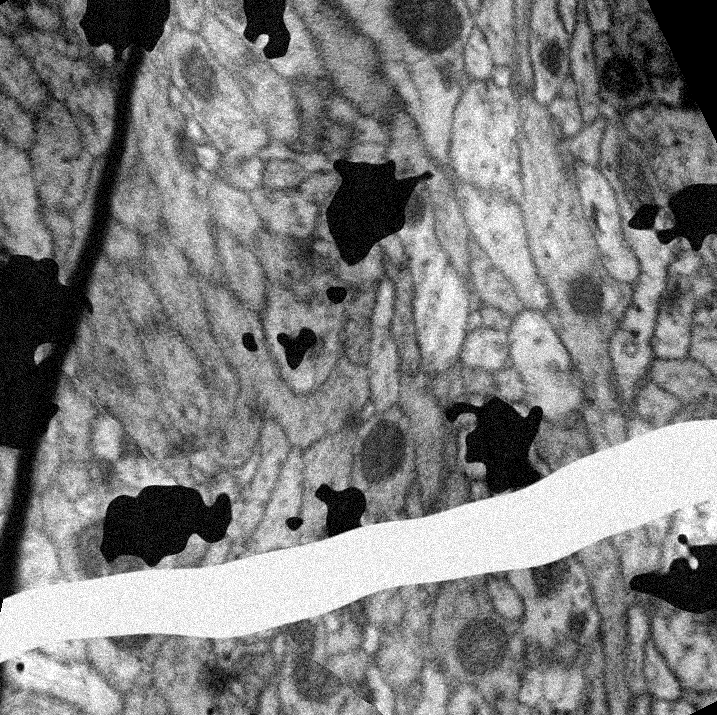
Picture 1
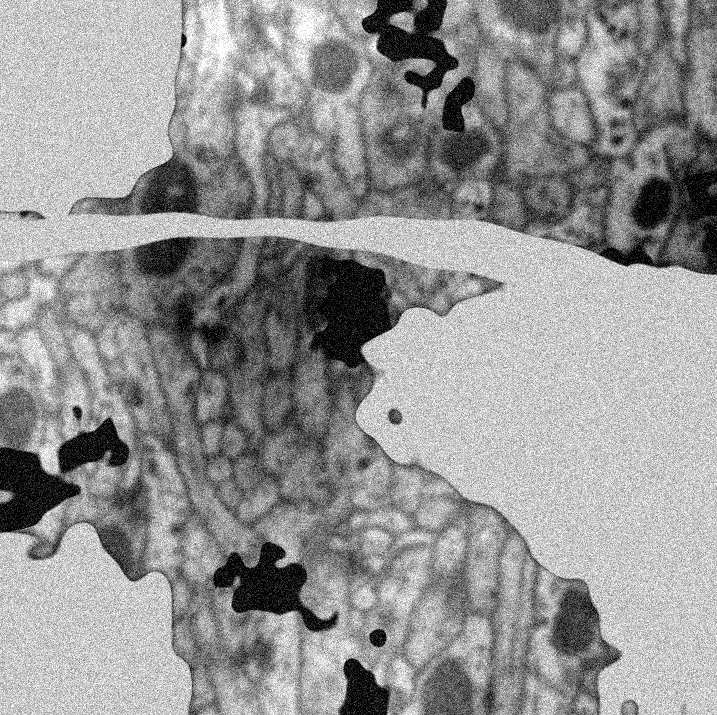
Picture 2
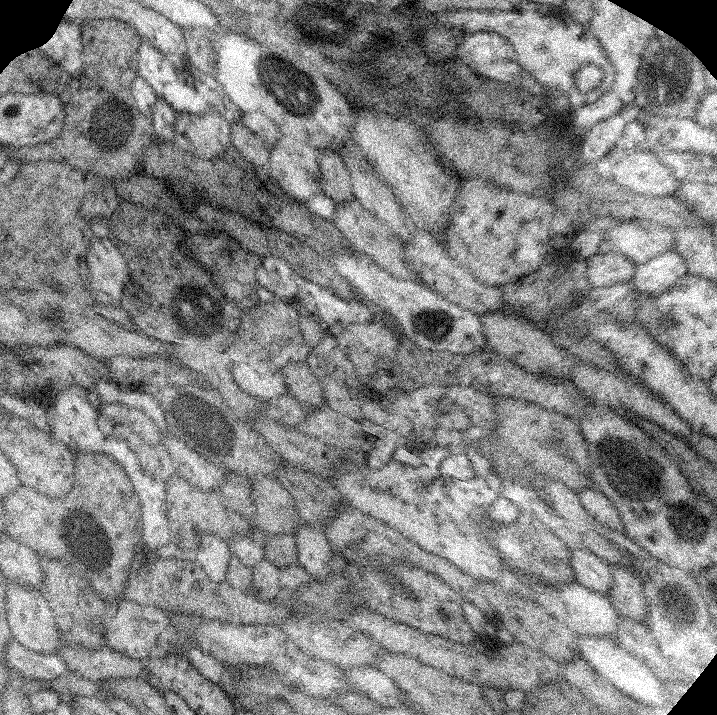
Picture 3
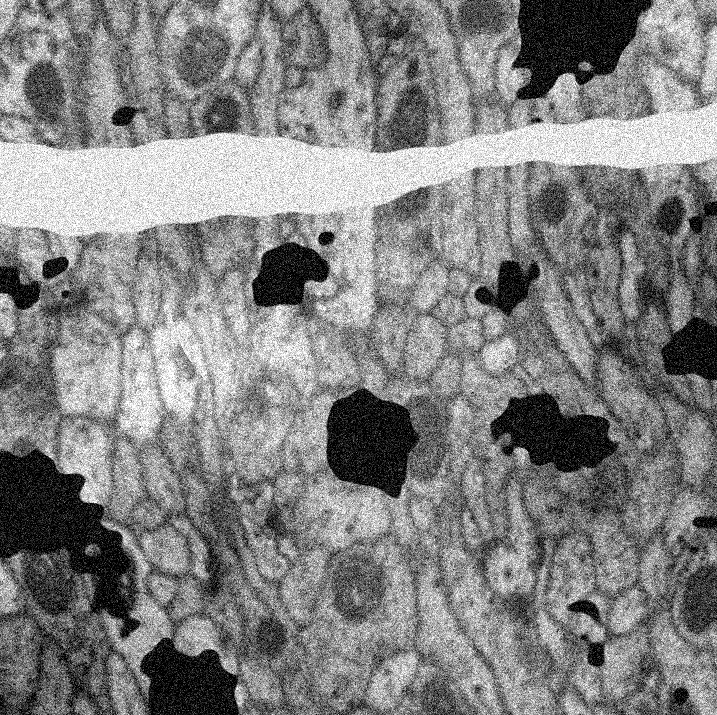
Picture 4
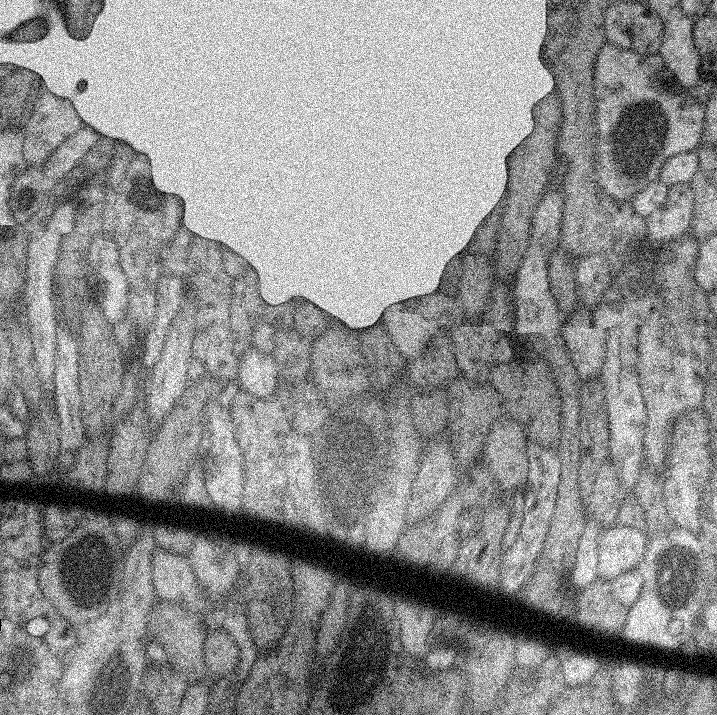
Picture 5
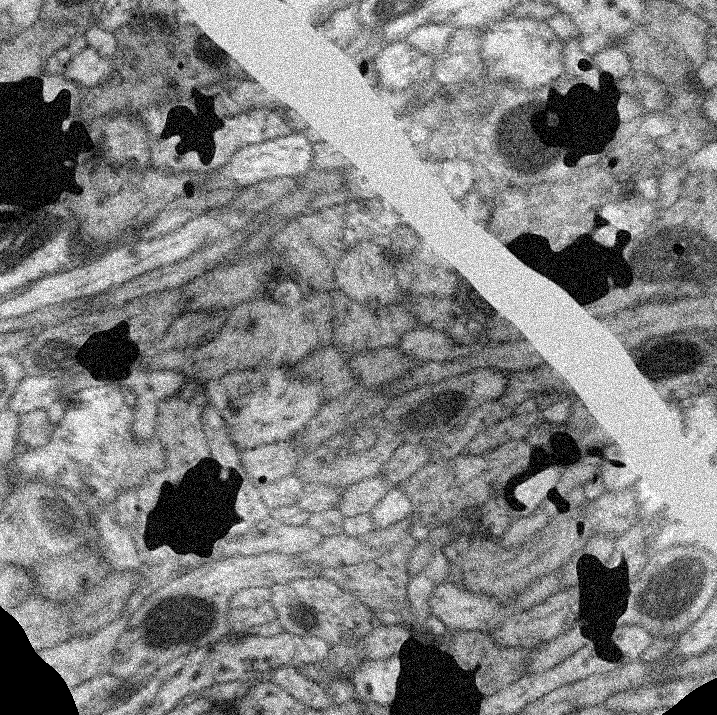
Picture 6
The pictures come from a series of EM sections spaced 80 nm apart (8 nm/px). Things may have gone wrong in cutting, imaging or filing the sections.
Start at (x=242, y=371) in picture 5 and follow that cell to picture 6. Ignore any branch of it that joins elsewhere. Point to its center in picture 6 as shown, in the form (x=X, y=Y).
(x=394, y=505)

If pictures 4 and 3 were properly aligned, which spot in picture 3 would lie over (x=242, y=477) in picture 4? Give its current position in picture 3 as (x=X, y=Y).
(x=356, y=315)

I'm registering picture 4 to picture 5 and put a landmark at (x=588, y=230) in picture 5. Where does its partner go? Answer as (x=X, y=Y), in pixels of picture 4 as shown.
(x=117, y=270)

